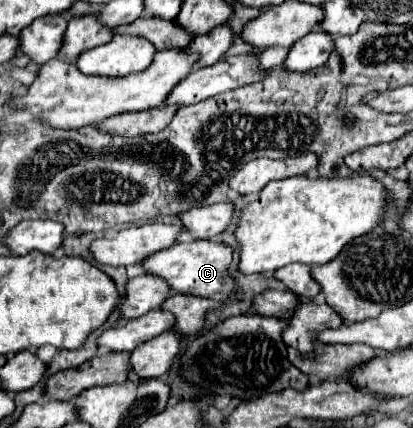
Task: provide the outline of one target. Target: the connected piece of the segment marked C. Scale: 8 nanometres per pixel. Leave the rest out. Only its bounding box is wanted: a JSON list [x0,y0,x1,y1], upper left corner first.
[143,231,235,298]

